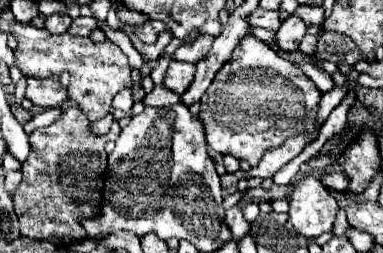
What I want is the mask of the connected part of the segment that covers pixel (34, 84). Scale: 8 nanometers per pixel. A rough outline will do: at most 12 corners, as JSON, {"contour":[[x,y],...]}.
{"contour":[[28,77],[26,97],[52,109],[68,101],[60,77]]}

